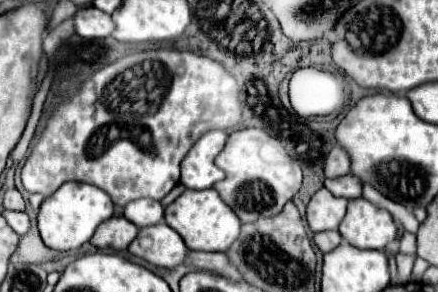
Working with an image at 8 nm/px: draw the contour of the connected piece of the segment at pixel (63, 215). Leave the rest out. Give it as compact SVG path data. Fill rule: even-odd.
M71 181L71 183L65 183L63 187L59 187L51 197L47 197L41 203L37 221L39 221L39 231L43 237L43 243L49 249L71 251L71 249L79 249L83 243L87 243L93 237L95 229L111 217L113 217L113 201L105 191L101 191L95 185Z

